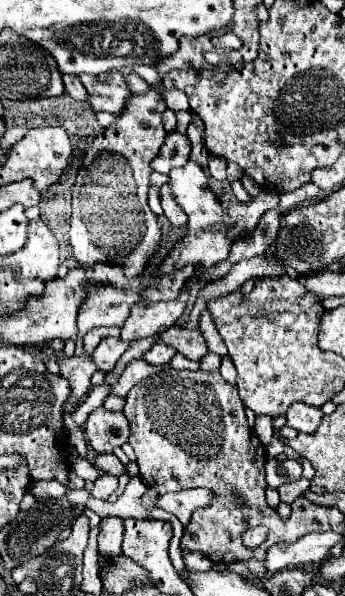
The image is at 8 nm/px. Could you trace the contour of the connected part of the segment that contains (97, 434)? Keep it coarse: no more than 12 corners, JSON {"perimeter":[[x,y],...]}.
{"perimeter":[[96,408],[84,434],[98,454],[128,442],[122,412]]}

